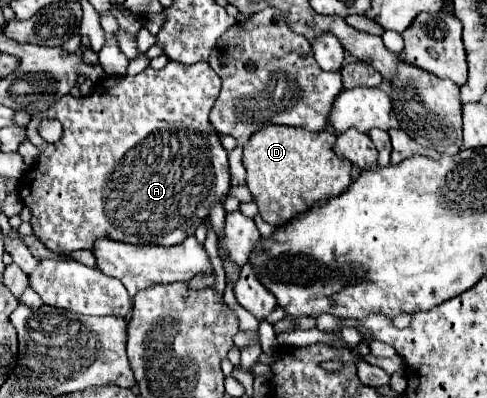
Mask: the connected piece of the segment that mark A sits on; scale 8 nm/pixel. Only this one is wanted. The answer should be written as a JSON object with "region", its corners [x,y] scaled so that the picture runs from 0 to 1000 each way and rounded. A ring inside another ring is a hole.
{"region":[[[347,153],[331,178],[318,178],[310,168],[302,168],[294,183],[277,188],[277,193],[220,193],[207,209],[199,209],[199,219],[191,224],[187,239],[179,244],[150,244],[150,239],[133,239],[129,249],[121,249],[117,259],[109,259],[97,279],[84,279],[76,289],[64,289],[64,304],[55,314],[55,349],[84,379],[80,405],[68,425],[60,425],[43,450],[39,450],[39,470],[35,485],[47,505],[47,515],[64,530],[64,570],[68,570],[68,590],[101,626],[113,636],[146,636],[158,626],[183,626],[191,621],[195,601],[203,595],[224,595],[236,606],[257,606],[257,611],[281,611],[281,616],[368,616],[376,601],[384,601],[388,590],[400,585],[400,575],[417,560],[417,550],[429,540],[433,510],[437,505],[458,505],[466,490],[466,475],[474,465],[470,455],[470,410],[466,410],[466,379],[458,374],[446,329],[433,319],[429,309],[429,279],[446,249],[454,229],[454,198],[441,188],[441,178],[429,168],[429,158],[409,153],[396,163],[376,163],[363,153]],[[88,299],[121,299],[129,309],[129,344],[101,364],[84,349],[76,319]]]}

